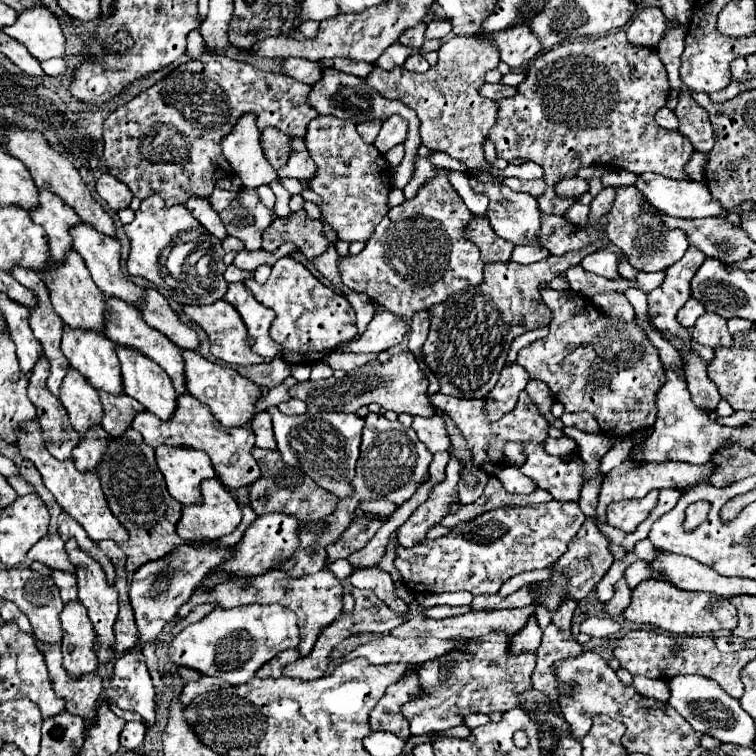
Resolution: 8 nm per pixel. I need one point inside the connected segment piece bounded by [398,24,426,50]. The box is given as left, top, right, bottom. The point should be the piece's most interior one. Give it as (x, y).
(414, 37)

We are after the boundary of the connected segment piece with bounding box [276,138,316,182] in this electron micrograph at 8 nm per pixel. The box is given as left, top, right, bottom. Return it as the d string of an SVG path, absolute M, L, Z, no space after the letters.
M292 138L292 158L288 158L288 162L276 170L278 178L296 178L296 180L304 180L304 182L310 182L314 176L316 176L316 164L312 162L310 154L306 152L306 146L302 140L296 140Z

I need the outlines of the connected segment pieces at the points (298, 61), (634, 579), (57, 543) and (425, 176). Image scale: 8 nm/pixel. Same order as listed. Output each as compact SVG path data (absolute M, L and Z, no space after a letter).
M288 58L284 62L284 72L304 84L316 84L324 76L324 64L306 60L306 58Z
M636 560L634 564L630 564L630 566L626 568L626 572L624 572L624 578L626 578L626 582L628 582L630 588L636 588L642 580L648 580L648 578L666 580L660 572L656 572L656 570L654 570L648 562L644 562L644 560Z
M46 534L40 542L36 542L36 546L32 546L32 550L28 552L28 558L44 562L54 570L76 572L76 566L64 552L64 540L58 534Z
M418 156L418 160L416 160L416 170L414 170L414 176L412 176L412 182L404 188L404 196L406 196L408 200L412 200L412 198L418 194L418 190L424 186L424 182L432 180L432 178L436 176L436 172L438 172L438 168L436 168L428 158Z

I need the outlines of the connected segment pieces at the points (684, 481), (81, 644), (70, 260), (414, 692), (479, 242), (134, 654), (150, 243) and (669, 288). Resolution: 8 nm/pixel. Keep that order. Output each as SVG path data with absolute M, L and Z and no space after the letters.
M622 462L620 466L616 466L612 472L608 472L608 476L604 478L602 490L600 490L600 500L598 500L598 516L604 522L604 510L608 504L616 502L616 500L628 500L628 498L642 498L648 494L648 490L656 488L686 488L686 486L694 486L698 482L706 482L712 476L712 464L704 464L704 466L692 466L692 464L684 464L684 462L662 462L660 466L638 466L634 462Z
M72 600L64 604L60 614L62 622L62 654L64 654L64 668L72 676L90 674L98 668L98 658L94 652L94 630L92 622L86 614L86 608Z
M78 252L68 254L68 258L64 260L64 264L52 266L52 268L44 270L42 278L44 278L44 284L50 290L52 306L58 312L58 316L66 322L66 326L78 328L78 330L94 330L94 332L104 334L106 294L94 284L94 280L90 278L90 272L88 272L88 268L82 262L82 258L80 258Z
M408 672L402 677L402 682L396 682L390 685L384 696L374 706L372 714L370 714L370 728L376 730L386 730L396 734L402 740L408 740L410 734L410 726L408 720L402 716L402 706L414 698L420 698L424 694L424 690L420 688L417 672Z
M474 214L474 222L470 222L466 226L464 238L480 248L480 258L482 258L484 264L510 262L514 244L504 240L504 238L498 238L496 232L492 230L488 218L484 218L480 214Z
M138 650L122 654L114 662L114 676L106 688L106 698L118 704L122 710L138 712L146 728L154 726L156 692L144 664L144 656L140 656Z
M152 194L142 200L140 210L136 212L136 220L132 224L126 224L124 230L126 230L126 236L130 238L130 244L132 244L130 258L128 258L128 272L132 276L144 278L144 280L156 284L158 288L166 290L166 282L164 282L164 278L160 274L160 266L158 266L158 256L180 232L200 230L200 222L188 212L186 206L182 206L182 204L166 206L166 202L158 194Z
M690 246L686 254L666 270L664 284L648 294L648 314L656 328L672 332L690 344L690 334L676 322L676 312L690 298L690 280L706 260L706 254Z

